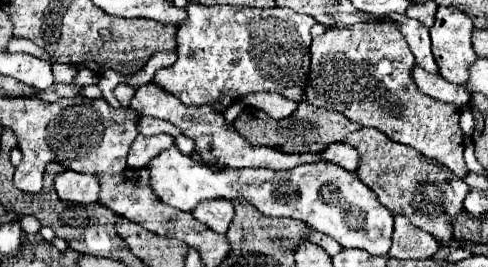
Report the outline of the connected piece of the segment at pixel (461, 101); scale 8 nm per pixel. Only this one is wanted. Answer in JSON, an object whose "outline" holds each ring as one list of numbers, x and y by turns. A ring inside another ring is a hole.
{"outline":[[414,64,412,68,412,78,416,82,416,86,436,98,436,100,442,100,442,102,452,102,452,104,458,104,458,106,466,106,468,100,470,100,470,94,466,94,466,90,458,84,452,84,448,82,446,78,442,78,440,74,432,74,432,72,426,72,424,68,420,68,418,64]]}

